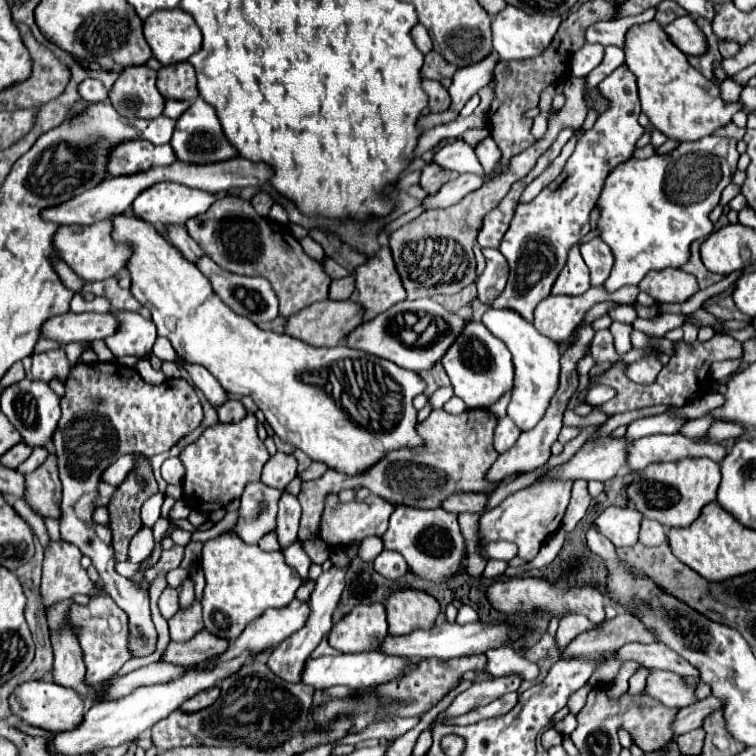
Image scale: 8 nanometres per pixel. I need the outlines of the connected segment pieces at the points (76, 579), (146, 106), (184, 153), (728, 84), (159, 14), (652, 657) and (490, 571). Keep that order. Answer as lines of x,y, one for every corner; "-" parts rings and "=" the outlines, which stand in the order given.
50,542
44,556
42,566
42,582
40,582
40,598
44,610
54,606
56,602
72,598
72,594
80,592
86,596
106,594
96,592
86,570
80,566
80,550
72,548
68,542
=
128,66
110,90
112,106
128,118
156,118
164,98
156,90
156,72
148,66
=
198,96
190,108
176,120
176,128
174,128
174,136
172,136
172,148
176,152
176,158
182,162
192,162
192,164
208,164
208,162
216,162
216,160
228,160
234,154
238,154
226,140
220,120
216,116
216,112
=
732,78
724,80
724,84
720,86
724,100
738,100
738,98
740,98
742,88
744,88
744,86
742,86
742,84
738,84
738,82
736,82
736,80
732,80
=
180,8
156,10
144,20
144,38
160,64
188,60
202,46
202,32
=
638,642
624,644
624,646
616,652
616,660
610,660
610,662
622,664
624,660
636,660
636,662
640,662
640,664
646,666
646,668
670,670
670,672
676,672
676,674
680,674
680,676
694,676
694,678
700,676
700,672
696,672
696,668
694,668
692,664
688,664
688,660
684,660
678,652
674,652
672,648
668,648
668,646
662,644
662,642
654,642
654,644
638,644
=
492,560
492,562
488,562
488,566
486,566
486,570
484,570
484,578
498,578
500,574
504,574
506,568
508,568
508,562

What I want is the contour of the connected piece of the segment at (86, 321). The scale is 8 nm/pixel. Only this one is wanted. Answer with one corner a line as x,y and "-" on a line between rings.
84,312
84,314
64,314
54,316
44,324
42,336
54,338
60,344
68,342
92,342
92,340
104,340
118,330
118,318
112,312
96,314
96,312

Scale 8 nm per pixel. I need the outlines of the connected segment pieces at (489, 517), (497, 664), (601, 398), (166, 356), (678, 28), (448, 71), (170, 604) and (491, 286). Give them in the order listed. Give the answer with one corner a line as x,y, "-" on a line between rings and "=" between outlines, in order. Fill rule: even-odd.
540,480
532,486
514,492
494,510
480,516
480,538
482,544
488,540
510,540
518,546
518,556
524,560
534,560
542,542
560,528
564,510
570,500
572,480
=
512,646
490,650
486,658
488,658
488,664
486,664
486,668
482,672
490,674
494,678
512,674
512,672
524,672
526,680
536,680
540,676
540,670
536,668
536,664
528,662
528,658
514,652
=
594,384
590,390
588,390
588,394
586,394
586,402
590,404
590,406
600,406
600,404
606,404
612,396
616,396
616,390
614,388
610,388
610,386
606,386
606,384
=
158,337
156,343
152,348
152,353
160,358
162,361
173,362
176,357
176,353
172,344
167,338
=
690,14
676,18
668,26
664,26
664,32
672,40
672,44
676,44
686,56
700,56
706,52
704,34
=
432,50
430,54
426,54
422,76
428,80
442,80
442,78
452,78
456,70
458,70
456,64
446,62
438,52
=
166,586
166,590
162,592
162,596
160,596
160,612
162,612
162,616
166,618
166,620
170,620
176,612
178,612
178,592
176,592
176,588
172,588
172,586
=
484,248
484,258
486,258
486,270
478,276
476,286
478,286
478,300
482,304
492,304
500,292
506,286
508,280
508,262
498,250

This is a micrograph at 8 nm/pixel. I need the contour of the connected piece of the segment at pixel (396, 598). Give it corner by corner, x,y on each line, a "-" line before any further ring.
398,590
386,600
388,634
410,634
418,628
432,628
440,614
436,598
418,590

